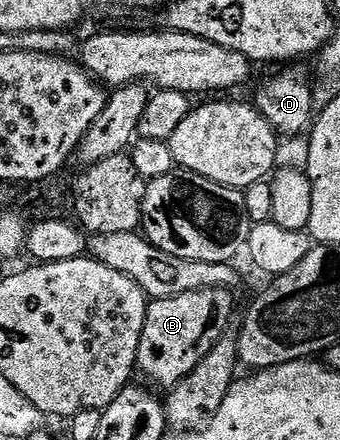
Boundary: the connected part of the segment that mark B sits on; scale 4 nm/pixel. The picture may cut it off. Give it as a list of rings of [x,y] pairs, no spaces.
[[[201,289],[159,301],[151,300],[146,307],[144,331],[140,335],[137,372],[143,373],[151,386],[159,385],[154,386],[159,390],[173,389],[229,330],[226,328],[234,313],[234,295],[228,289]]]

